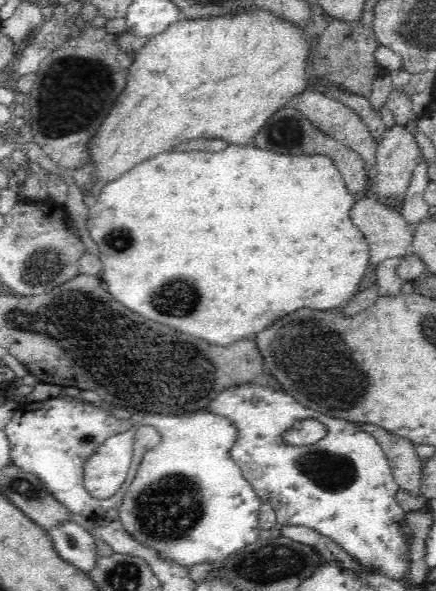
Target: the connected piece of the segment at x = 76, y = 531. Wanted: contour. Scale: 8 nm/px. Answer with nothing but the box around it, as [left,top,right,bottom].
[45,520,96,573]

